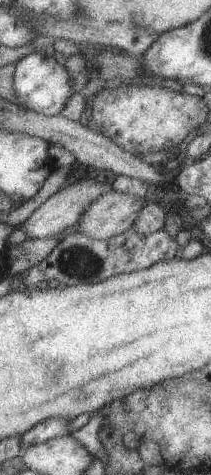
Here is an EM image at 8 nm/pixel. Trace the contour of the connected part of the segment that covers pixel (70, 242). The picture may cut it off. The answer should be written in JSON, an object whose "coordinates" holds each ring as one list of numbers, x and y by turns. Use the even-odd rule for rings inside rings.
{"coordinates":[[129,227,106,239,92,239,79,231,69,230,43,260,24,270,19,278,27,288,33,288,43,280,57,280,63,286,94,283,119,273,144,269,153,263,172,259,179,256,180,249,181,246,175,243,175,237,169,236,165,229,139,234,133,227]]}

